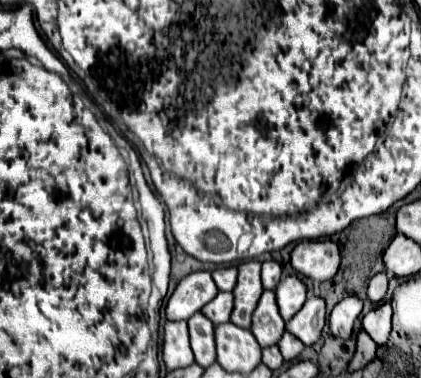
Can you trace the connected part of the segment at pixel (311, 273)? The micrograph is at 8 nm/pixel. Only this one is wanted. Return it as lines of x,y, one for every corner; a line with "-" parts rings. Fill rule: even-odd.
332,240
298,242
290,252
290,266
314,282
324,282
338,272
340,250

